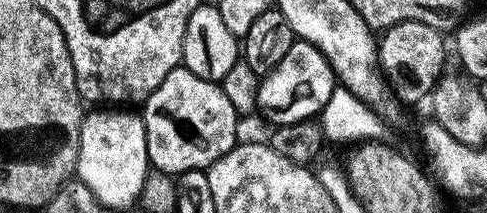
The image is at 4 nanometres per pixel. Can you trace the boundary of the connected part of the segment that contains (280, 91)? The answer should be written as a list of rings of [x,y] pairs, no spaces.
[[[297,39],[278,65],[261,77],[257,107],[267,114],[274,126],[307,121],[321,113],[331,99],[334,86],[333,69],[329,66],[328,59],[311,42]]]

